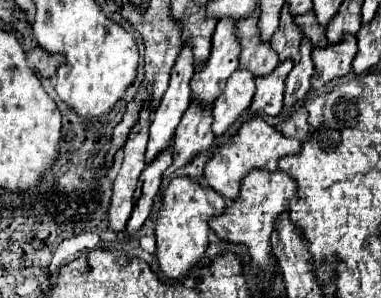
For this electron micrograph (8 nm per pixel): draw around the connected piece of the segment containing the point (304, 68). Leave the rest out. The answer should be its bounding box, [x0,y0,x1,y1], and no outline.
[284,41,314,109]

